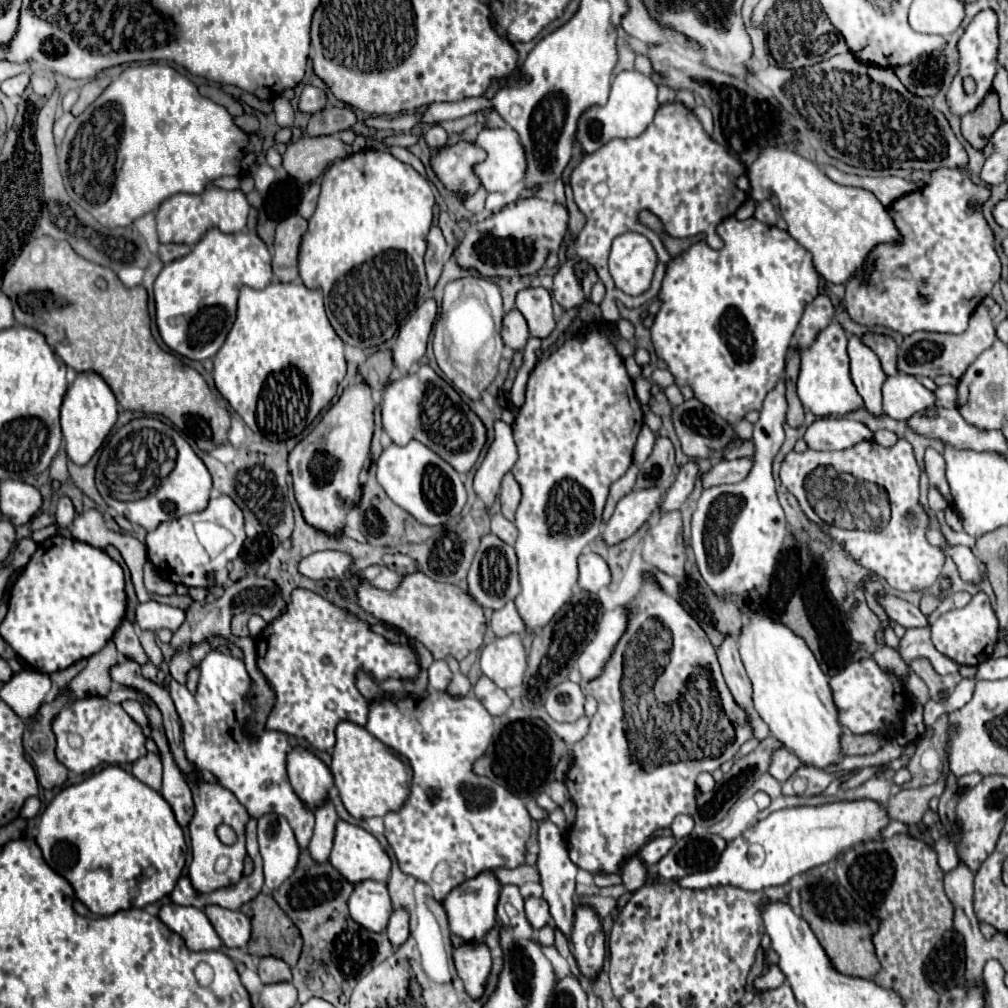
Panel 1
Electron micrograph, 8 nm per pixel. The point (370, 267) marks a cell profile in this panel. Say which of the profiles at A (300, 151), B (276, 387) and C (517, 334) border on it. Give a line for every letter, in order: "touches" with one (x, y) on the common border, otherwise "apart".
A: touches (333, 162)
B: touches (325, 310)
C: apart

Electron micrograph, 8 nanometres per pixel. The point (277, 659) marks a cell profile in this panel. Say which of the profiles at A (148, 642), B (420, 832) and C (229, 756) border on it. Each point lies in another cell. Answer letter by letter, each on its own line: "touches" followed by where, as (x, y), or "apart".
A: apart
B: touches (368, 714)
C: touches (276, 731)

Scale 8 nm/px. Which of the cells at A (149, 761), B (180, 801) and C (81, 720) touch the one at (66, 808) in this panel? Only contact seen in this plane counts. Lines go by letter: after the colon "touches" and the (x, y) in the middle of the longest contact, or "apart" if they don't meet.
A: touches (142, 781)
B: touches (171, 809)
C: touches (104, 765)

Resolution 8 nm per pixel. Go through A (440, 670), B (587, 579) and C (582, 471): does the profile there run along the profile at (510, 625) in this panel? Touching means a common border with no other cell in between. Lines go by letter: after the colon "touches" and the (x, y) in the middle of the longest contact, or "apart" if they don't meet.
A: apart
B: apart
C: touches (519, 613)

